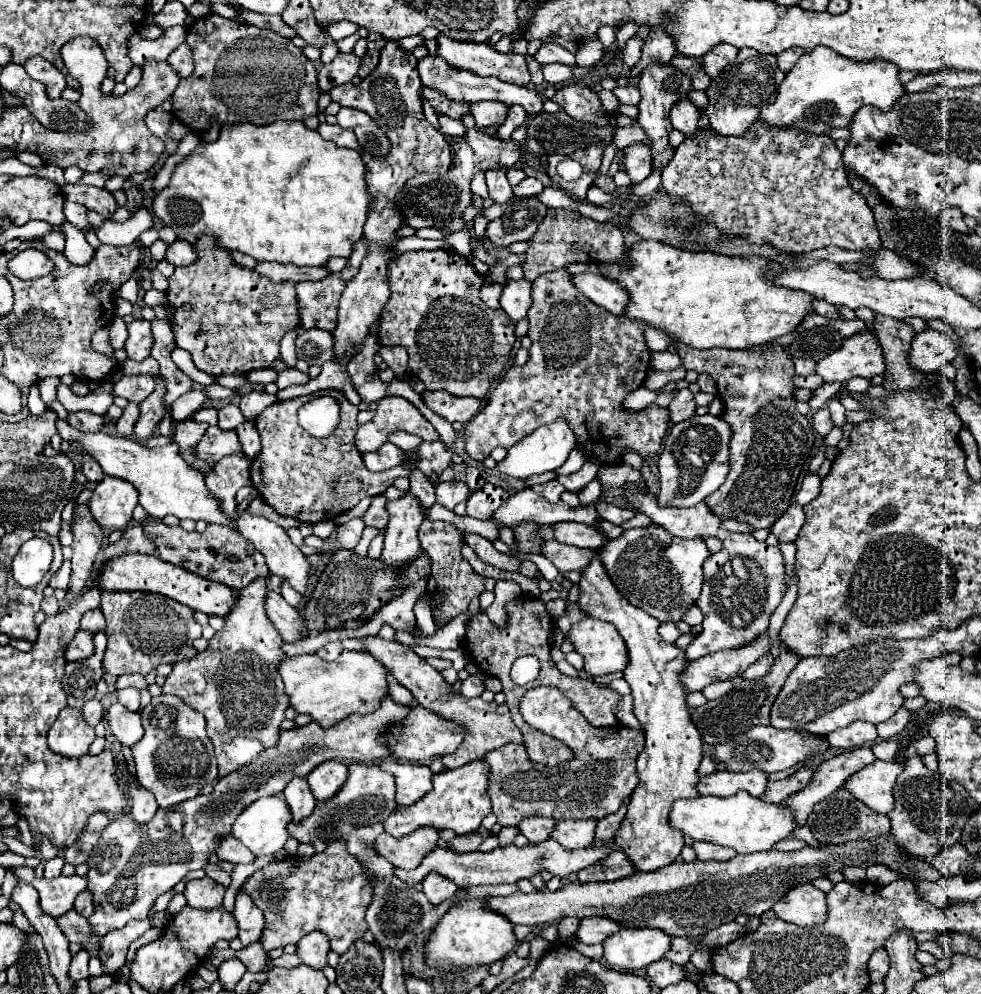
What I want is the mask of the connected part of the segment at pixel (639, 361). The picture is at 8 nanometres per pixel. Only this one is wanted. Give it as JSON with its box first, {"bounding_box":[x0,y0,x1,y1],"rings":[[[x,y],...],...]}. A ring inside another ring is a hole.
{"bounding_box":[466,269,668,465],"rings":[[[564,269],[544,273],[532,283],[532,307],[528,311],[528,337],[532,339],[530,359],[522,367],[510,367],[502,383],[490,393],[486,407],[466,425],[466,453],[472,459],[486,459],[494,447],[510,449],[520,439],[536,431],[540,425],[554,421],[556,417],[566,417],[570,421],[572,431],[576,433],[578,445],[592,457],[602,461],[604,465],[614,465],[620,461],[622,451],[626,447],[636,449],[642,457],[654,457],[668,429],[668,409],[650,405],[642,413],[626,413],[622,409],[624,397],[638,389],[650,367],[650,349],[644,341],[644,331],[648,325],[640,325],[630,317],[616,317],[602,309],[600,305],[588,301],[576,285],[572,285],[572,275]]]}

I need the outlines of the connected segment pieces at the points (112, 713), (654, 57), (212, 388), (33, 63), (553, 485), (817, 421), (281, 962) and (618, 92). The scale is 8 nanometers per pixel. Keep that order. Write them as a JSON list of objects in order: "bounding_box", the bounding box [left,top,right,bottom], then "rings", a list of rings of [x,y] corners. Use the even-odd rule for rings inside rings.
[{"bounding_box":[108,703,144,747],"rings":[[[112,703],[108,707],[108,727],[112,729],[114,737],[126,747],[132,747],[144,735],[140,713],[132,713],[120,703]]]},{"bounding_box":[630,29,676,77],"rings":[[[652,29],[648,39],[644,41],[644,47],[642,47],[642,57],[640,61],[630,69],[630,77],[640,77],[642,73],[642,67],[646,63],[670,63],[672,57],[676,55],[676,47],[674,47],[674,41],[660,29]]]},{"bounding_box":[204,383,236,400],"rings":[[[214,383],[208,386],[204,386],[204,393],[207,398],[219,400],[233,396],[236,392]]]},{"bounding_box":[24,57,66,99],"rings":[[[32,57],[24,63],[24,69],[30,77],[42,81],[46,85],[46,91],[52,99],[60,97],[60,93],[66,89],[66,79],[64,75],[50,63],[50,61],[44,61],[42,57]]]},{"bounding_box":[532,481,566,503],"rings":[[[550,481],[550,483],[546,483],[546,485],[534,485],[532,487],[536,493],[540,493],[546,501],[550,501],[550,503],[556,503],[556,501],[560,501],[560,497],[562,497],[562,493],[566,491],[558,481]]]},{"bounding_box":[812,407,834,437],"rings":[[[822,407],[822,409],[818,409],[814,415],[812,415],[812,425],[814,425],[814,429],[824,437],[824,435],[828,435],[830,433],[830,429],[834,427],[834,423],[832,423],[832,419],[830,419],[830,411],[828,411],[828,407]]]},{"bounding_box":[272,953,302,969],"rings":[[[296,953],[294,955],[282,955],[280,959],[274,959],[272,961],[276,967],[284,967],[284,969],[294,969],[296,965],[302,965],[302,961],[300,961],[300,957],[296,957]]]},{"bounding_box":[614,85,640,105],"rings":[[[628,85],[628,87],[616,87],[614,95],[622,103],[626,103],[626,105],[638,105],[640,103],[640,91],[638,91],[638,87],[632,87],[632,85]]]}]

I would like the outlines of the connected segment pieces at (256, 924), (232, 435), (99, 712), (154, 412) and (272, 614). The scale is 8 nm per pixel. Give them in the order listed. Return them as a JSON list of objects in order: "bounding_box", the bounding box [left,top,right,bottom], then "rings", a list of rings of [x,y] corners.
[{"bounding_box":[234,889,264,945],"rings":[[[242,889],[236,891],[236,903],[234,903],[234,917],[240,929],[240,941],[242,945],[250,945],[260,939],[260,933],[264,929],[264,913],[252,905],[252,897],[244,895]]]},{"bounding_box":[196,425,242,463],"rings":[[[212,425],[196,445],[196,455],[204,461],[216,463],[228,453],[242,453],[240,439],[234,429],[220,429],[218,425]]]},{"bounding_box":[82,699,104,727],"rings":[[[98,699],[88,701],[88,703],[82,707],[82,717],[84,717],[84,723],[86,723],[86,725],[96,727],[96,725],[102,721],[102,717],[104,717],[104,707],[102,707],[102,703],[100,703]]]},{"bounding_box":[134,375,168,439],"rings":[[[160,375],[154,379],[156,379],[154,393],[140,403],[140,419],[134,427],[138,439],[148,439],[154,433],[160,419],[168,413],[168,409],[164,409],[164,379]]]},{"bounding_box":[264,591,306,643],"rings":[[[268,591],[268,597],[264,601],[264,609],[266,609],[270,621],[276,625],[280,637],[286,643],[294,643],[294,641],[306,637],[304,623],[300,619],[298,611],[292,605],[288,605],[280,593]]]}]

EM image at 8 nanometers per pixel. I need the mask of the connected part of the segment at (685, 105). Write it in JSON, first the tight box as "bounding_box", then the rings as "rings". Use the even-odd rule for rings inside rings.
{"bounding_box":[670,93,700,135],"rings":[[[688,93],[684,95],[684,99],[672,105],[672,111],[670,111],[672,127],[682,131],[684,135],[694,135],[694,131],[698,131],[698,125],[696,125],[698,117],[700,117],[700,109],[690,101]]]}

